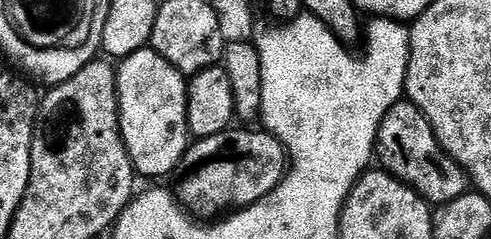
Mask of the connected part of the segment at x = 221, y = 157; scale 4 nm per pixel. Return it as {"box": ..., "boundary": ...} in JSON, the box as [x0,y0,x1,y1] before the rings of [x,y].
{"box":[174,127,290,214],"boundary":[[[252,127],[236,128],[193,140],[193,145],[183,150],[184,178],[174,189],[174,196],[189,214],[223,214],[253,205],[267,193],[274,192],[288,172],[290,158],[275,132],[255,133]]]}

